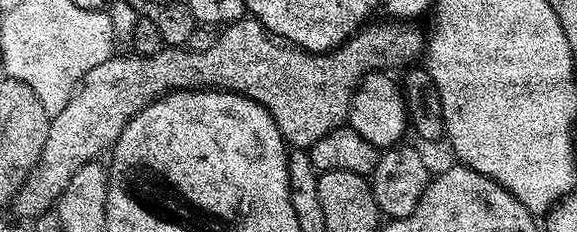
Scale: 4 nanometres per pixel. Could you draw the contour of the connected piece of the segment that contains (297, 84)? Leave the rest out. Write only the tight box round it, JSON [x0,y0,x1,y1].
[20,16,424,216]

